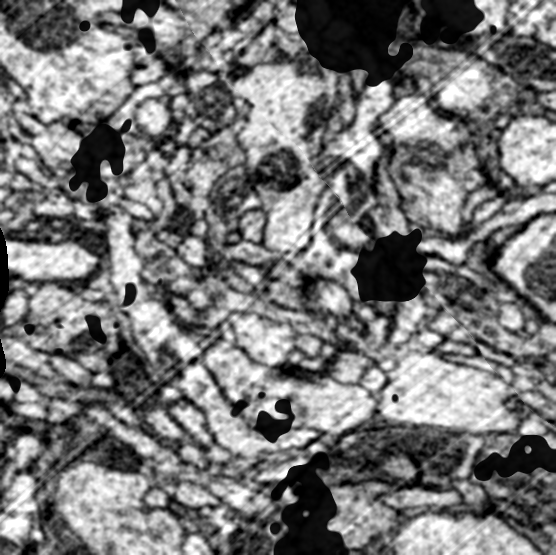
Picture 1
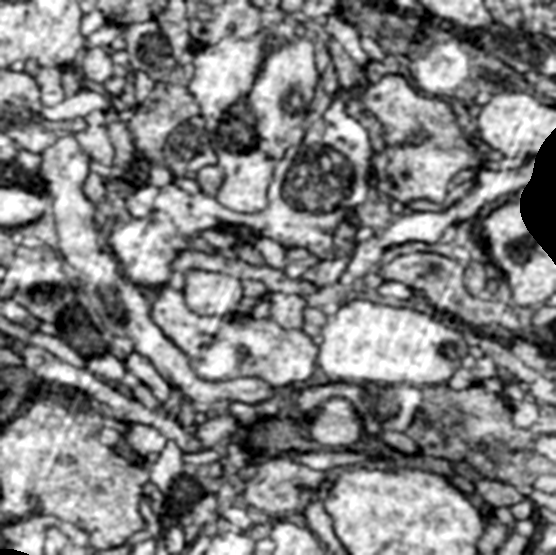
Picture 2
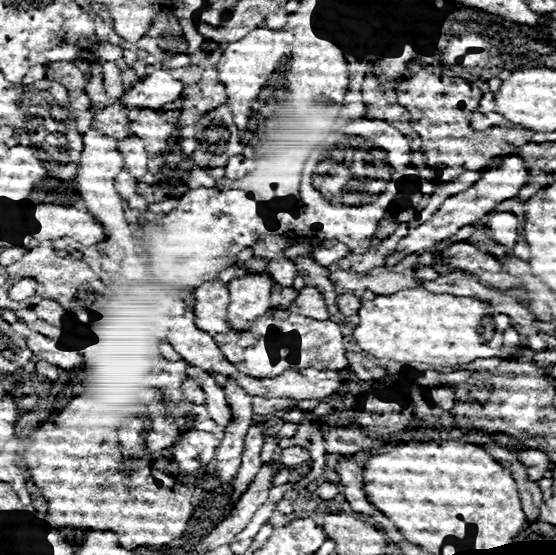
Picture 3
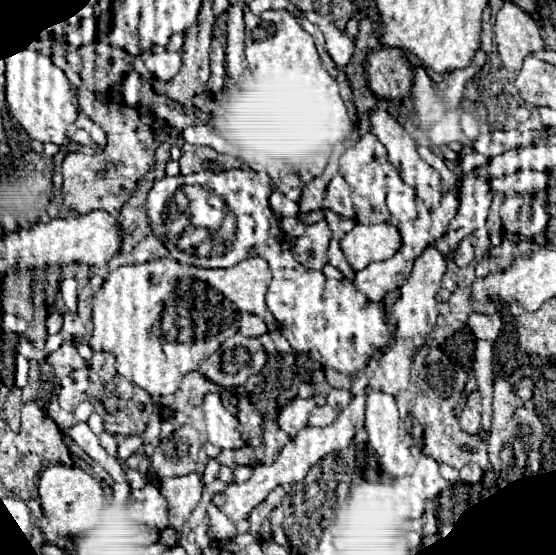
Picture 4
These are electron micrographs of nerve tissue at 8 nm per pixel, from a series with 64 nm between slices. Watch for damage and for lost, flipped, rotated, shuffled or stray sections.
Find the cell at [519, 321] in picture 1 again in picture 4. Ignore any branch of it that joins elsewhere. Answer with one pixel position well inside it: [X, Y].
[165, 66]

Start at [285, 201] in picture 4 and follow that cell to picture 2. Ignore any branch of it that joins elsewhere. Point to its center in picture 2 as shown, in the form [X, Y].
[298, 261]

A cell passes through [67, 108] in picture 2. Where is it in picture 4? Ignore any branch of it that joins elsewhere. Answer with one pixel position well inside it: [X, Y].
[223, 430]

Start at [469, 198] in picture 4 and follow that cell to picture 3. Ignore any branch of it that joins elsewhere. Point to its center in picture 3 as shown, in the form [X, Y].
[216, 399]

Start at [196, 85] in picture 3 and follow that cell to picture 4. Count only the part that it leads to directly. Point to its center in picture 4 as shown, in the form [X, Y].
[196, 385]

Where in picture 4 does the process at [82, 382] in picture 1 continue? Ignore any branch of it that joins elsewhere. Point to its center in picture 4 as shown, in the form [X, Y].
[469, 420]

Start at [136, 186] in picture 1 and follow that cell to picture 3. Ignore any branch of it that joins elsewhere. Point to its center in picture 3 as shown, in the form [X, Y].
[136, 160]

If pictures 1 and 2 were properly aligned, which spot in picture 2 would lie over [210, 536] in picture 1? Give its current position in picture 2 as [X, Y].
[159, 476]

